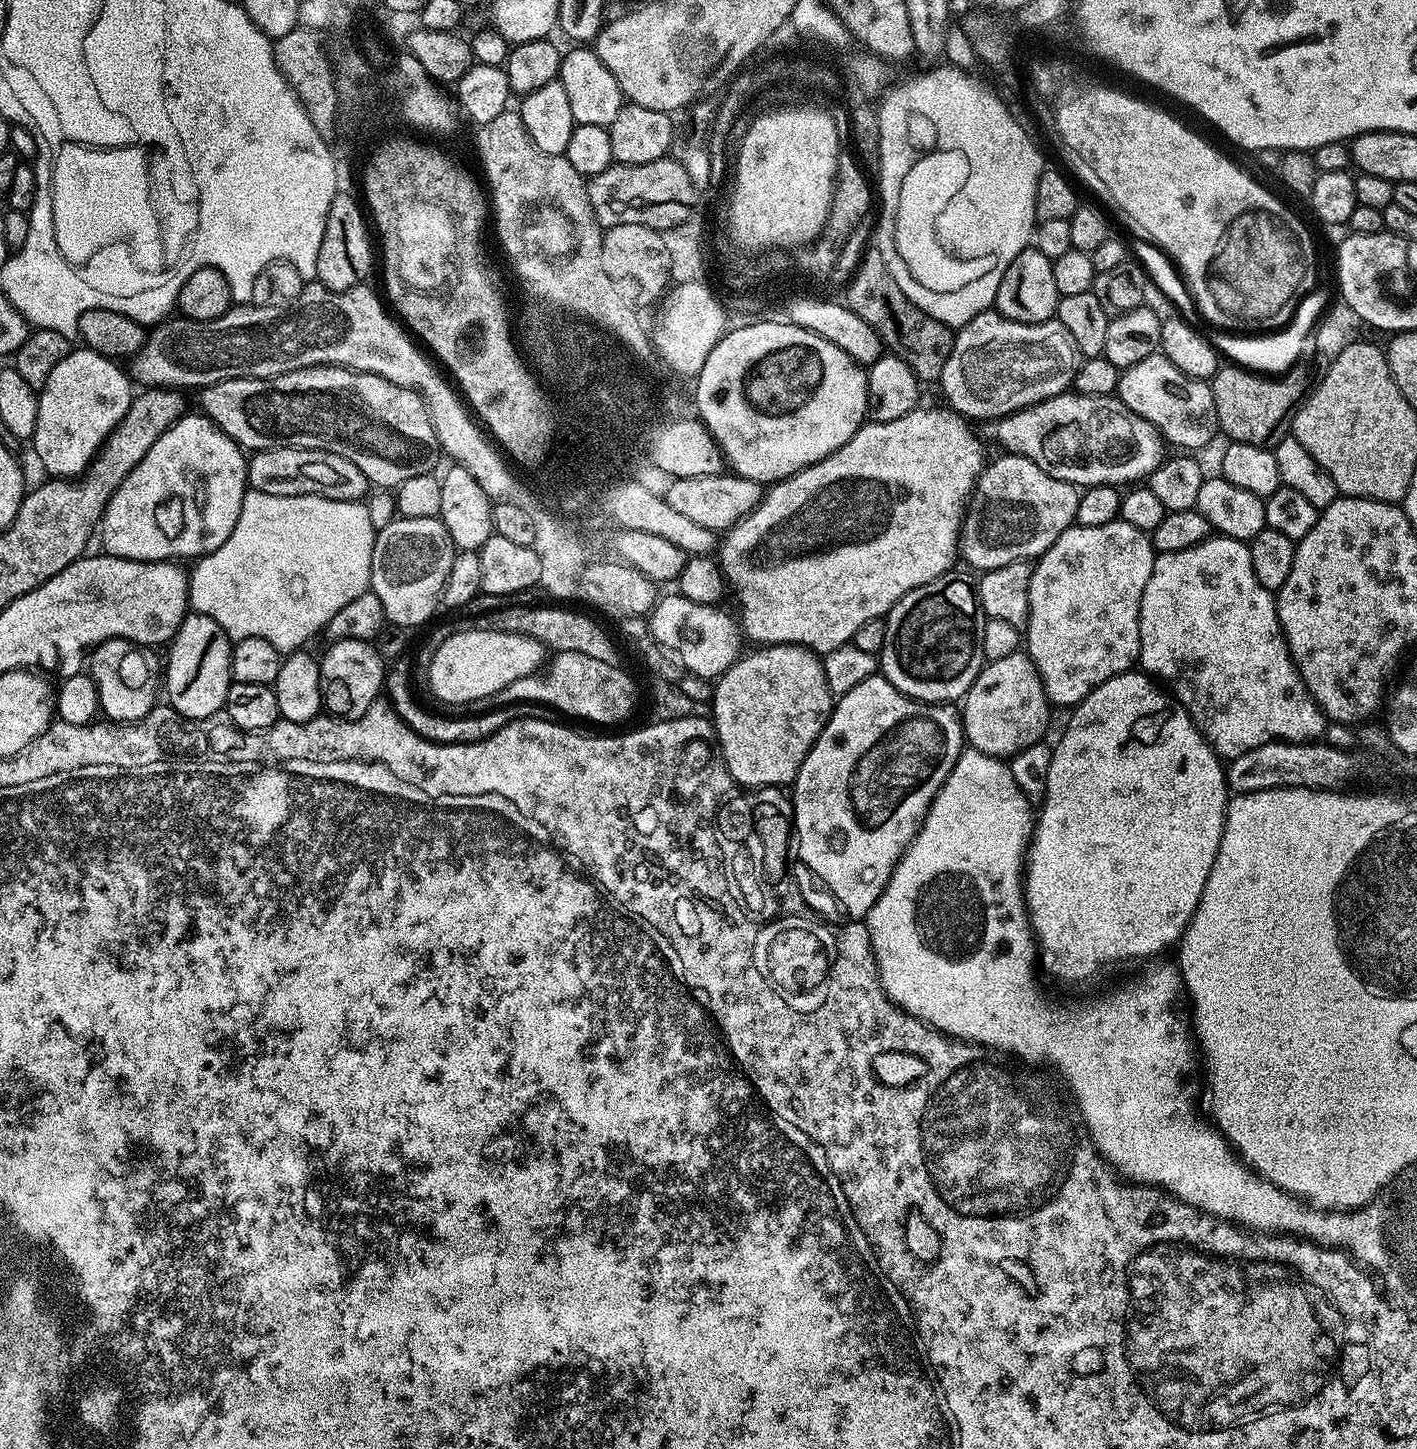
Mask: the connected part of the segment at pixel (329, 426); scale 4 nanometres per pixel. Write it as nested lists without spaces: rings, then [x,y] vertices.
[[[319,364],[318,366],[314,366],[313,368],[299,368],[298,370],[290,370],[286,374],[278,374],[277,376],[272,376],[269,380],[266,378],[238,378],[237,380],[223,380],[222,382],[218,382],[217,384],[210,384],[207,388],[203,389],[199,393],[200,396],[200,404],[202,407],[203,415],[207,416],[209,420],[218,425],[224,433],[228,436],[231,436],[233,440],[236,441],[237,444],[240,445],[241,448],[245,450],[259,450],[262,448],[313,448],[314,450],[322,450],[323,452],[329,452],[330,454],[338,454],[342,458],[346,458],[346,462],[354,462],[354,466],[358,466],[358,470],[362,470],[362,474],[366,474],[366,478],[368,479],[369,485],[375,486],[377,488],[390,488],[395,490],[398,485],[402,482],[406,482],[406,478],[418,478],[418,474],[426,474],[427,472],[432,472],[435,469],[436,459],[441,459],[442,449],[440,447],[440,443],[438,442],[438,438],[436,437],[436,431],[434,430],[434,426],[432,425],[432,419],[430,418],[430,414],[428,413],[428,406],[423,396],[420,395],[419,392],[410,389],[403,388],[402,386],[398,386],[394,382],[390,382],[386,378],[382,378],[381,376],[375,376],[374,374],[370,374],[369,372],[355,372],[352,368],[339,368],[336,364]]]

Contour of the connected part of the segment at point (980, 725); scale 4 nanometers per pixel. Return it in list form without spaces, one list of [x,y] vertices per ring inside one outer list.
[[[1023,651],[1014,654],[1006,654],[1006,658],[998,658],[997,660],[989,660],[981,668],[980,673],[974,678],[974,682],[970,686],[970,690],[962,697],[962,719],[964,722],[964,738],[971,747],[977,748],[982,754],[990,754],[1001,758],[1011,758],[1019,754],[1020,751],[1026,750],[1027,747],[1034,746],[1036,743],[1045,739],[1044,731],[1048,728],[1048,708],[1050,709],[1050,701],[1047,693],[1044,692],[1044,686],[1040,681],[1038,670],[1034,666],[1034,662]]]

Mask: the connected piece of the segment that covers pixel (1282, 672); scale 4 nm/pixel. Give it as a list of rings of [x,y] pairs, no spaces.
[[[1213,534],[1207,540],[1203,540],[1201,544],[1195,544],[1186,550],[1159,553],[1154,562],[1154,570],[1150,574],[1150,582],[1146,582],[1146,590],[1142,590],[1142,606],[1140,607],[1139,667],[1147,675],[1159,678],[1167,685],[1174,699],[1190,714],[1190,718],[1196,724],[1196,729],[1204,735],[1206,743],[1216,751],[1217,756],[1225,761],[1238,758],[1258,746],[1266,746],[1267,744],[1277,742],[1306,744],[1319,741],[1323,737],[1320,735],[1324,732],[1324,724],[1326,725],[1324,712],[1316,705],[1314,698],[1306,690],[1300,677],[1300,671],[1296,668],[1296,664],[1288,652],[1288,643],[1284,640],[1284,632],[1280,628],[1276,613],[1276,597],[1271,591],[1265,589],[1255,577],[1248,547],[1249,545],[1245,541]]]

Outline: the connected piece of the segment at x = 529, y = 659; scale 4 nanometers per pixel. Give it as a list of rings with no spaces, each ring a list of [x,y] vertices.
[[[466,630],[458,634],[450,634],[442,646],[427,661],[428,684],[432,692],[444,704],[460,704],[467,706],[471,700],[493,696],[498,690],[510,686],[510,682],[518,682],[518,678],[526,678],[531,672],[539,672],[546,660],[546,649],[532,636],[510,634],[498,630]]]

